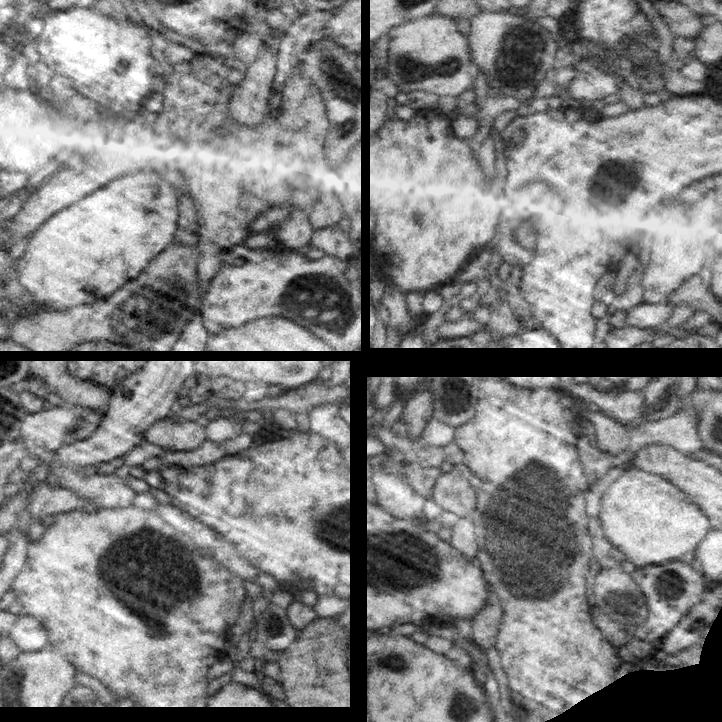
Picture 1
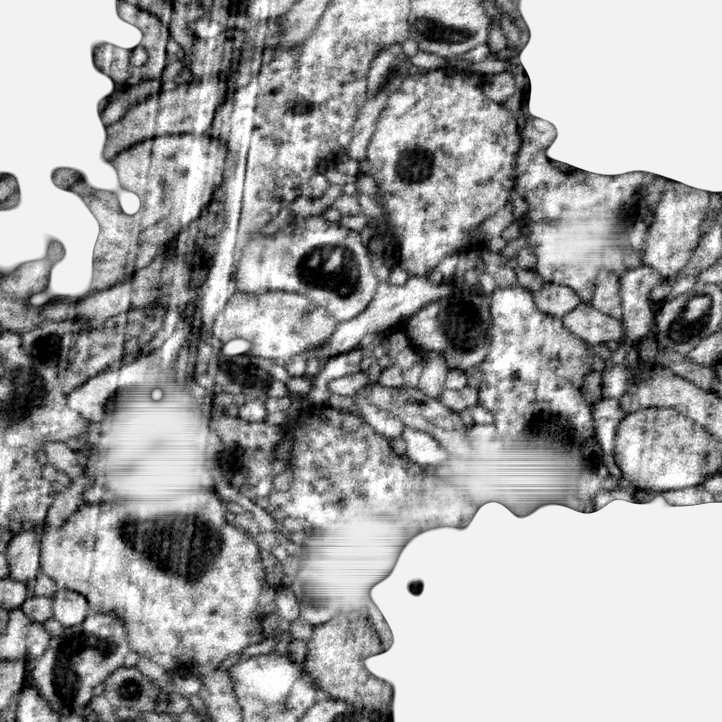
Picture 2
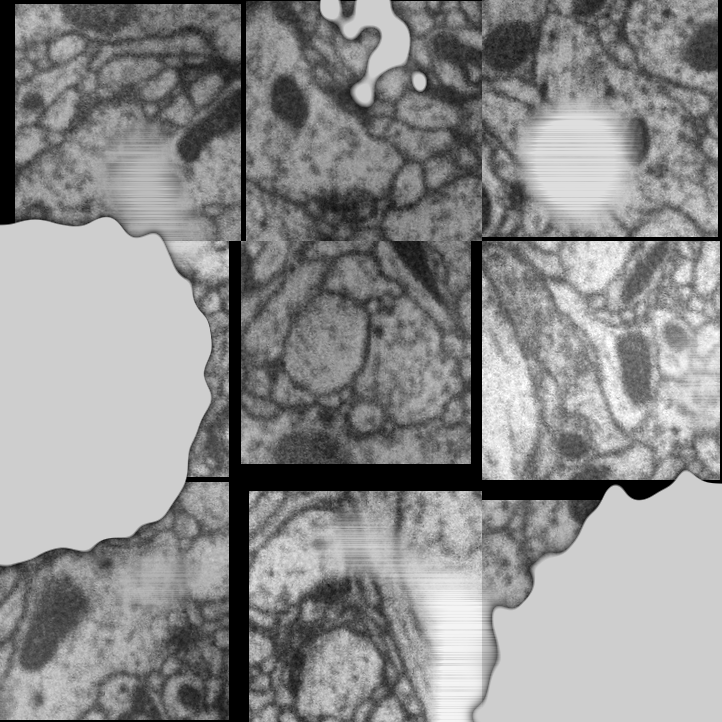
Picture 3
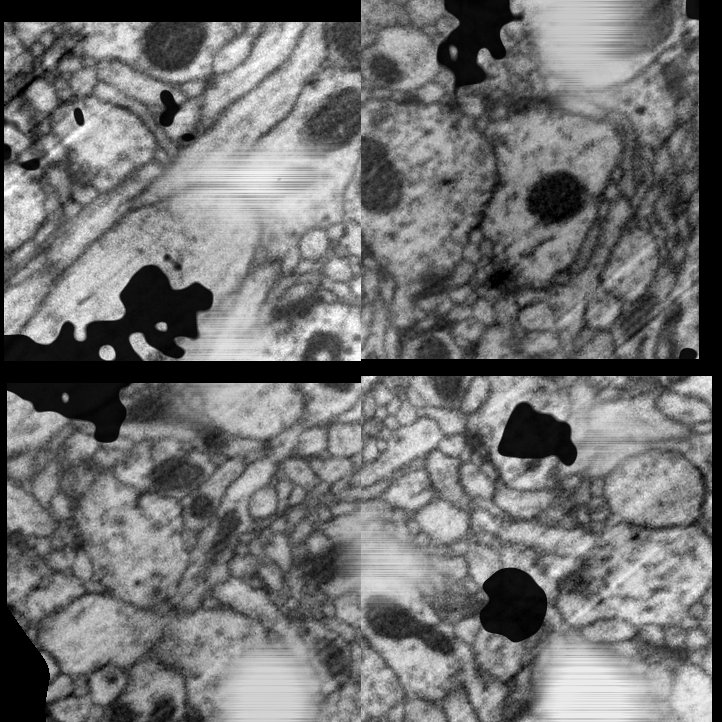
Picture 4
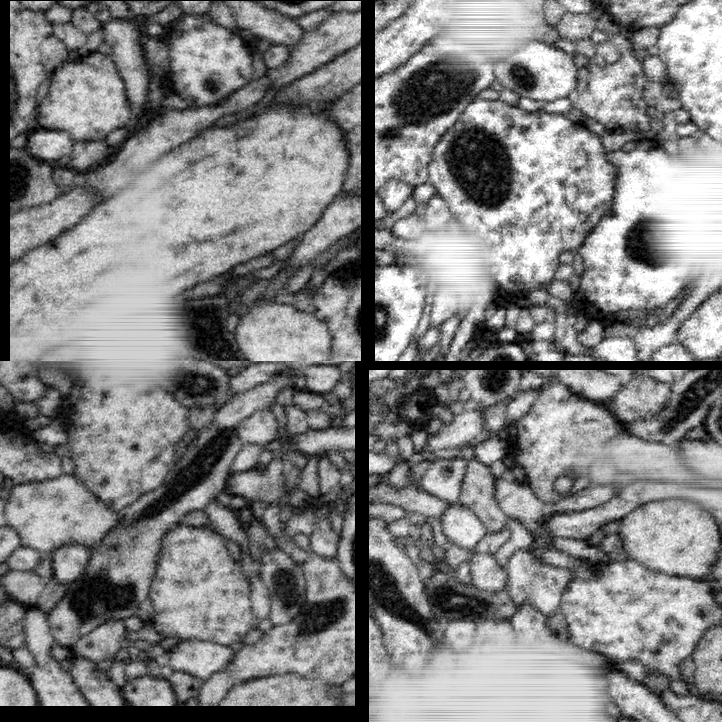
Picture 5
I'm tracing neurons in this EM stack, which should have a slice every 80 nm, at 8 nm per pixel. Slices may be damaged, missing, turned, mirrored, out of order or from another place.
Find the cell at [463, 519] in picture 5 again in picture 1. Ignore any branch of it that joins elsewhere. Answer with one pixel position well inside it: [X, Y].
[393, 494]

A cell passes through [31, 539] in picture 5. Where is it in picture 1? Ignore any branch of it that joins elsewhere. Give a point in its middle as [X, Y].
[126, 598]

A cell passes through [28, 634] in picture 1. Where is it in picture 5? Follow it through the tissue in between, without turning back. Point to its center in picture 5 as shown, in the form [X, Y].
[70, 561]

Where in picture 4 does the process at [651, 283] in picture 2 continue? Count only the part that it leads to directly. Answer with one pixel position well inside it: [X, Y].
[602, 313]

